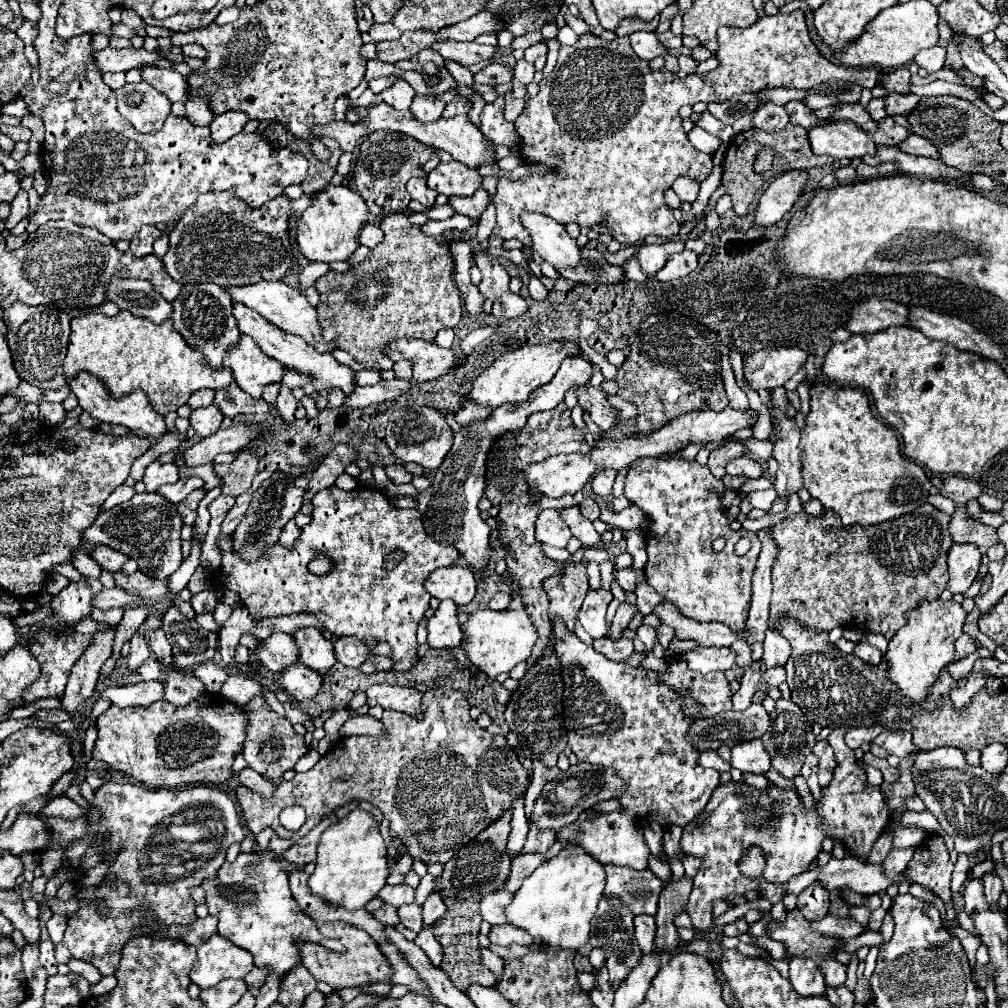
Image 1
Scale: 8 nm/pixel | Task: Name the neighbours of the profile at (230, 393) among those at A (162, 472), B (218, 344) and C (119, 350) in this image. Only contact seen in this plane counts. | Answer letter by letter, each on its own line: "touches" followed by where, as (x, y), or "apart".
A: apart
B: apart
C: touches (223, 387)

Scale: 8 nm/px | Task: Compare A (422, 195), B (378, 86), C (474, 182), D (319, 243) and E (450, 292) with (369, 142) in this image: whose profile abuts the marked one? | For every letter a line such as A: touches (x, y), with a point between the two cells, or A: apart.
A: touches (406, 184)
B: apart
C: touches (432, 170)
D: touches (362, 199)
E: touches (392, 212)

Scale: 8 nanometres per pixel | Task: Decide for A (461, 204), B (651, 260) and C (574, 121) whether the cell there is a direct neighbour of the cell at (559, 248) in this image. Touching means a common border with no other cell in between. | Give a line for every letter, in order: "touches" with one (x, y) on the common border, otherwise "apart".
A: apart
B: apart
C: touches (538, 213)

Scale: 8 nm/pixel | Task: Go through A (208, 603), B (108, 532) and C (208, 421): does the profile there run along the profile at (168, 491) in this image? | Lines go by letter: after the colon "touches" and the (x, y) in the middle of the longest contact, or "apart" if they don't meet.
A: apart
B: touches (166, 498)
C: apart

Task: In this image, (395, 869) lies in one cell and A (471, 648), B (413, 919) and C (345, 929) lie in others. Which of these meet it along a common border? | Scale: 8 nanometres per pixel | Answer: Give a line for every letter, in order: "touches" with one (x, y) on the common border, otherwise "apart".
A: apart
B: apart
C: apart

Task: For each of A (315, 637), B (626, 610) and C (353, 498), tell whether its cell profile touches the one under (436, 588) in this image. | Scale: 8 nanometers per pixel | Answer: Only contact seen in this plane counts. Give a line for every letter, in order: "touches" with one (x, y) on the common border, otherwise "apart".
A: apart
B: apart
C: touches (428, 576)

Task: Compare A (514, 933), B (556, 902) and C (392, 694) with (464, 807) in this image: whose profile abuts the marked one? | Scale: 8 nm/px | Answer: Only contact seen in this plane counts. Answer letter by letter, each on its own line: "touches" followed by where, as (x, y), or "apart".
A: apart
B: apart
C: touches (406, 712)

